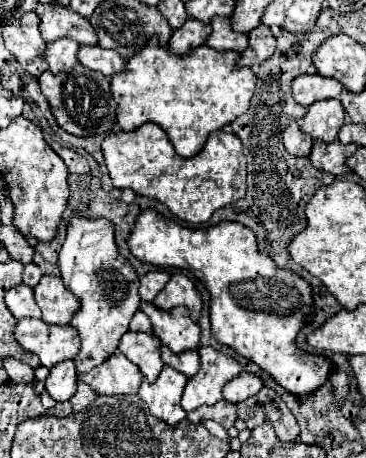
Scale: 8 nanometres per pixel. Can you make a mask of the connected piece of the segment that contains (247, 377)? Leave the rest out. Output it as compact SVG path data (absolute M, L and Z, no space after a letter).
M243 371L223 387L223 399L231 403L239 403L251 395L257 395L261 387L263 387L263 381L257 375Z

